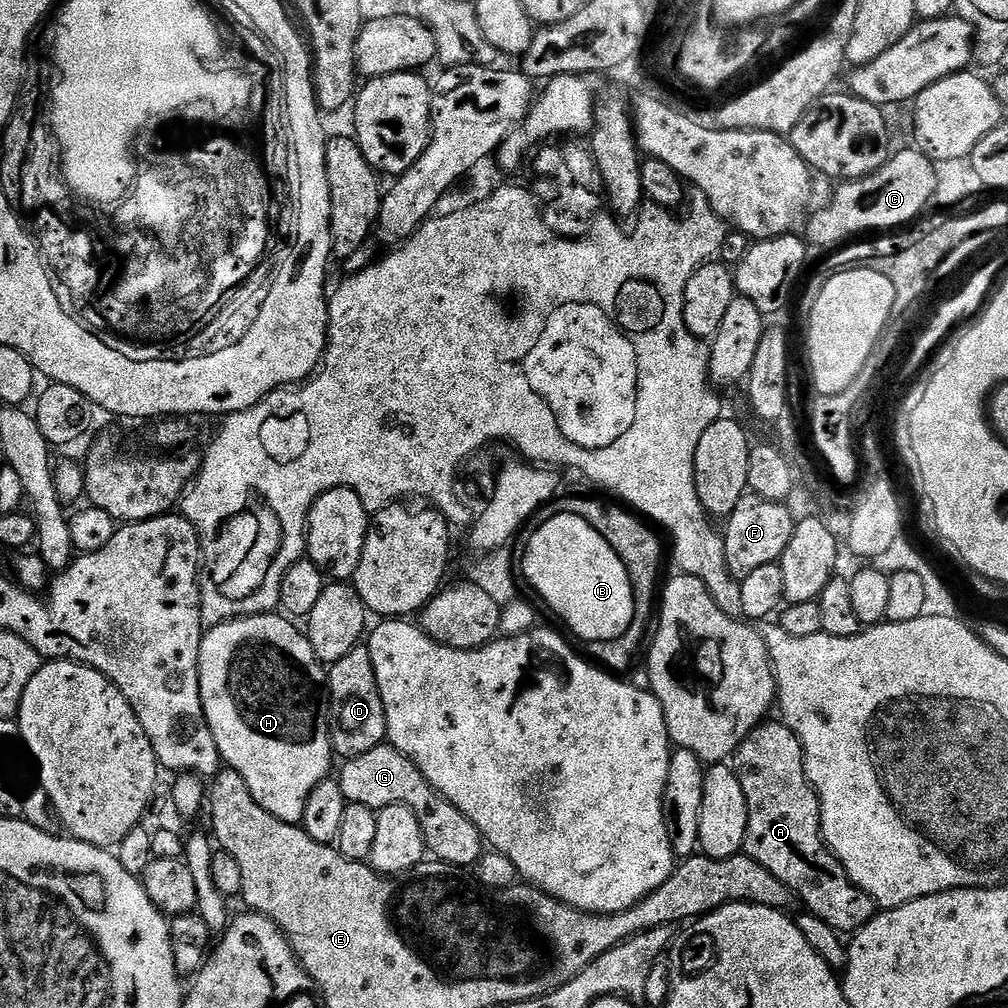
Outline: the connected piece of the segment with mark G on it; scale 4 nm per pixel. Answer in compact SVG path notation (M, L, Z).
M385 742L370 750L366 754L358 754L345 759L338 773L338 779L342 786L342 794L349 804L366 806L377 810L387 804L405 804L412 808L414 814L420 819L424 834L424 846L429 853L432 852L441 864L453 864L455 868L471 869L476 861L484 855L486 845L484 837L470 822L470 818L458 810L458 806L450 803L441 792L418 770L418 766L410 758L403 756L397 748Z

